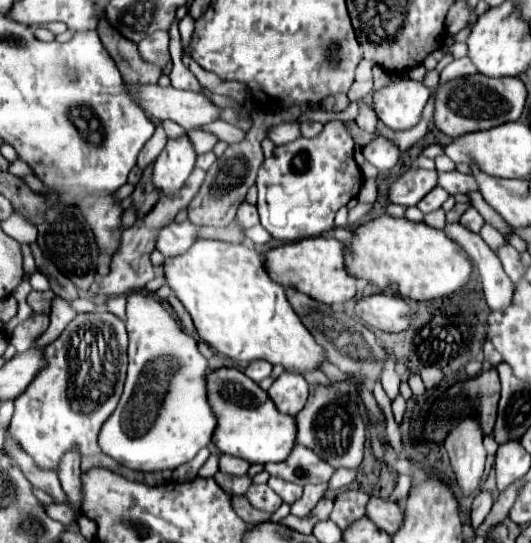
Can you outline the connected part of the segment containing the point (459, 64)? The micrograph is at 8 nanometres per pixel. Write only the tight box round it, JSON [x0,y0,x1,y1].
[440,57,478,83]

